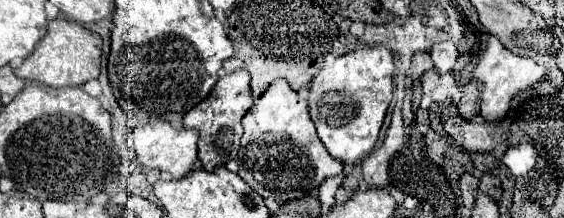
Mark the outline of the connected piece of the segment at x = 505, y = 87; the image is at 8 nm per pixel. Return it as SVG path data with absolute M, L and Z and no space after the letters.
M488 35L488 45L484 51L478 51L478 65L474 69L474 77L484 83L482 91L482 103L480 103L480 117L486 123L502 123L510 111L512 99L520 95L524 89L534 87L534 83L544 81L548 75L548 67L542 63L536 63L534 59L518 57L512 51L508 51L496 37Z

